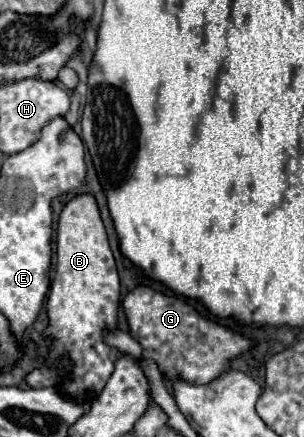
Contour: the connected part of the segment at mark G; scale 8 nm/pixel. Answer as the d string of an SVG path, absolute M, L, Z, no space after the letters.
M137 287L123 299L123 309L129 321L133 339L143 347L143 357L153 359L161 373L169 379L185 379L193 385L205 385L225 371L225 363L251 347L243 335L221 327L215 321L203 319L181 297L167 297L151 287Z

